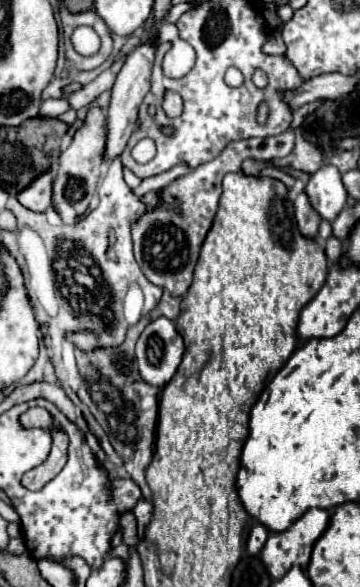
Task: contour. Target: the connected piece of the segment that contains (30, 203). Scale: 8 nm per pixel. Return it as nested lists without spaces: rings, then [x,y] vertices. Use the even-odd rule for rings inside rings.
[[[48,168],[38,178],[34,178],[34,182],[26,190],[22,190],[22,194],[18,194],[18,200],[34,212],[48,210],[52,206],[52,182],[52,168]]]

